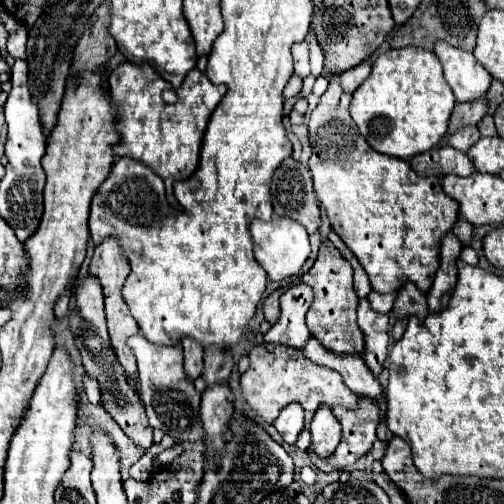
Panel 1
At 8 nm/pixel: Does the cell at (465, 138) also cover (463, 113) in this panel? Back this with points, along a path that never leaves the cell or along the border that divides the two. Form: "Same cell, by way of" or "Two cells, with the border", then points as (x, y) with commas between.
Two cells, with the border (449, 136), (453, 135), (456, 131), (458, 131), (458, 129), (464, 128), (466, 125), (477, 125)

